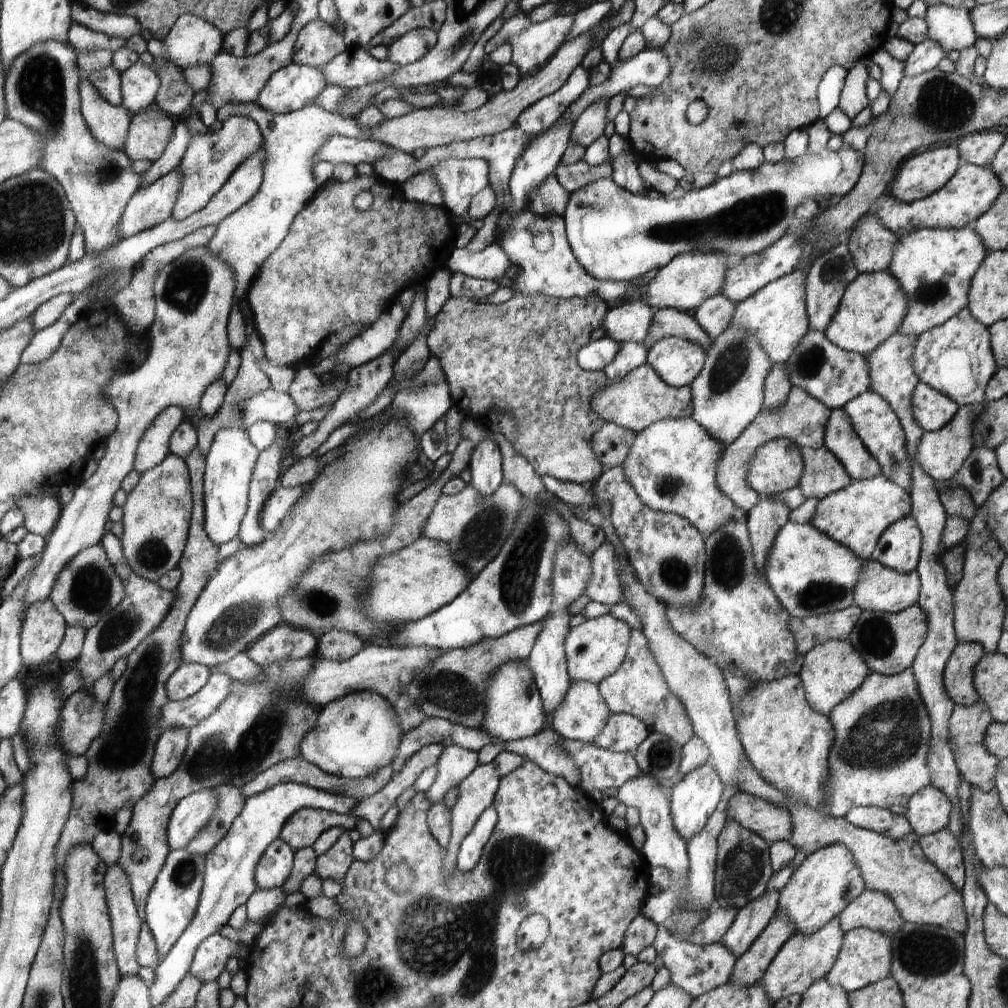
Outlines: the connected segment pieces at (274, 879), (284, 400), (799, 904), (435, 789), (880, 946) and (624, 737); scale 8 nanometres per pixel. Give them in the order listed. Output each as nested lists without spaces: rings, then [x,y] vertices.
[[[278,838],[271,842],[270,848],[263,853],[255,874],[256,886],[260,890],[280,888],[293,869],[295,851]]]
[[[272,387],[242,400],[240,408],[244,414],[245,427],[248,428],[255,422],[264,421],[291,426],[297,412],[290,393],[276,392]]]
[[[844,844],[824,846],[807,856],[802,865],[795,868],[791,880],[779,890],[778,912],[796,922],[797,932],[818,933],[834,917],[838,917],[852,901],[866,892],[867,885],[856,863],[855,855]]]
[[[445,746],[437,762],[438,774],[434,778],[434,784],[425,792],[431,801],[431,806],[440,804],[444,800],[444,794],[470,776],[478,765],[478,752],[460,746]]]
[[[870,928],[852,929],[846,932],[842,952],[834,968],[825,979],[832,986],[841,986],[848,994],[863,989],[891,976],[891,937]]]
[[[611,713],[606,728],[598,738],[598,745],[604,750],[619,753],[633,753],[647,740],[650,729],[635,716],[624,713]]]

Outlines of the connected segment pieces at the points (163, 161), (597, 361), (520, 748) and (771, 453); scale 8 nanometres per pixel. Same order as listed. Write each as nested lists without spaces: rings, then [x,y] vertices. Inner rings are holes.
[[[187,117],[178,120],[176,132],[172,134],[171,145],[168,146],[164,156],[158,162],[155,162],[148,172],[144,173],[144,184],[140,186],[140,190],[156,184],[160,178],[177,170],[181,166],[190,144],[192,144],[194,136],[195,133],[190,130]]]
[[[605,336],[598,340],[592,340],[588,346],[584,346],[577,358],[579,365],[584,370],[603,371],[615,360],[619,350],[619,344]]]
[[[551,726],[542,734],[524,740],[506,742],[506,751],[513,752],[535,762],[550,774],[565,778],[572,786],[580,786],[580,770],[578,766],[566,756],[566,752],[556,744],[560,735]]]
[[[788,438],[768,441],[748,464],[748,486],[760,496],[778,496],[797,487],[806,466],[798,444]]]

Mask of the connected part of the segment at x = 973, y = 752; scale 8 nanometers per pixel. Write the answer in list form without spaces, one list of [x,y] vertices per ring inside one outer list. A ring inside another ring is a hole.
[[[980,700],[972,706],[955,704],[954,712],[950,718],[951,746],[954,750],[955,762],[958,764],[959,773],[972,787],[989,791],[994,789],[997,782],[997,773],[1000,769],[999,759],[988,749],[985,742],[987,729],[993,723],[993,716],[987,703]]]

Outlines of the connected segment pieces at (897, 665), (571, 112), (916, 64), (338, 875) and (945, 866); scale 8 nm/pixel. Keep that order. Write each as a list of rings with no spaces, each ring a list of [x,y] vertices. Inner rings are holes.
[[[916,604],[897,613],[863,611],[854,632],[847,639],[866,660],[871,673],[892,676],[911,668],[926,640],[928,629],[927,612]]]
[[[663,49],[643,50],[640,54],[636,54],[636,56],[628,58],[628,60],[624,60],[624,62],[618,62],[618,66],[611,68],[611,73],[602,84],[598,84],[598,86],[590,86],[590,88],[585,89],[580,95],[580,98],[575,100],[570,108],[567,109],[567,112],[561,116],[562,122],[572,124],[572,122],[576,122],[578,116],[580,116],[590,104],[594,104],[594,102],[598,102],[598,100],[611,99],[619,92],[624,92],[624,90],[628,91],[639,84],[646,84],[646,86],[649,86],[650,88],[658,88],[660,84],[664,84],[664,82],[668,80],[668,76],[670,76],[670,68],[672,68],[672,66],[670,66],[670,60],[668,60],[668,56],[666,56],[666,52],[664,52]]]
[[[924,40],[914,46],[912,54],[904,61],[904,76],[916,78],[920,74],[936,69],[944,55],[944,50],[940,48],[938,42]]]
[[[345,829],[336,844],[316,859],[313,873],[321,881],[336,880],[340,882],[340,886],[344,886],[344,878],[348,874],[350,865],[354,862],[354,856],[352,856],[354,845],[348,833],[349,831]]]
[[[947,828],[918,838],[924,854],[962,891],[967,867],[959,839]]]

